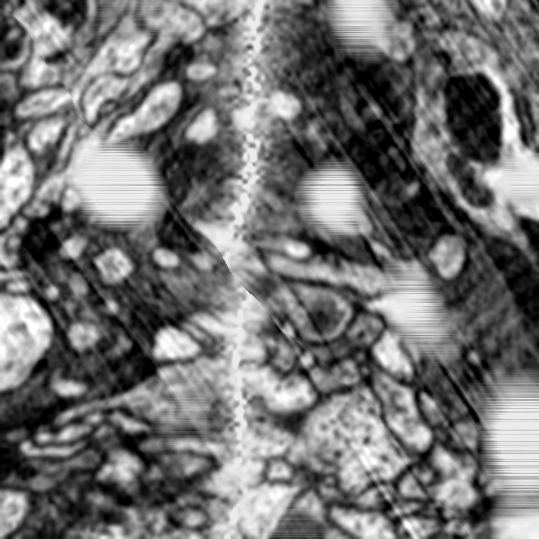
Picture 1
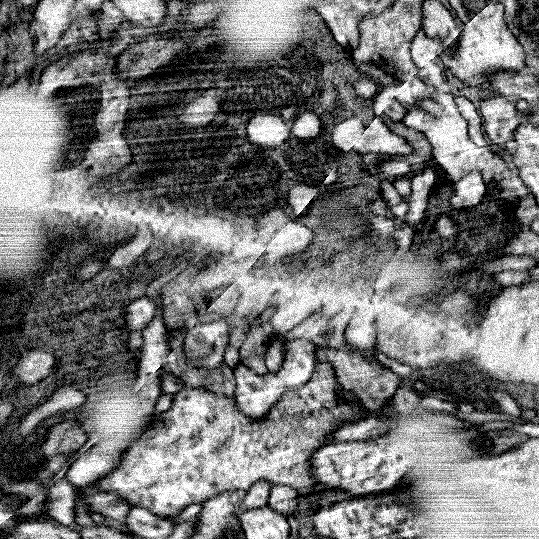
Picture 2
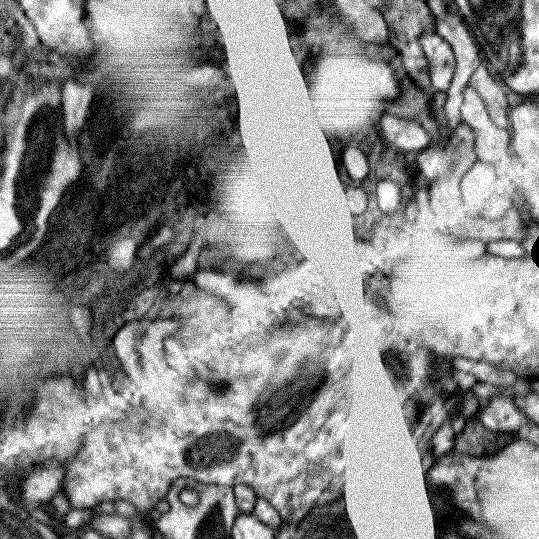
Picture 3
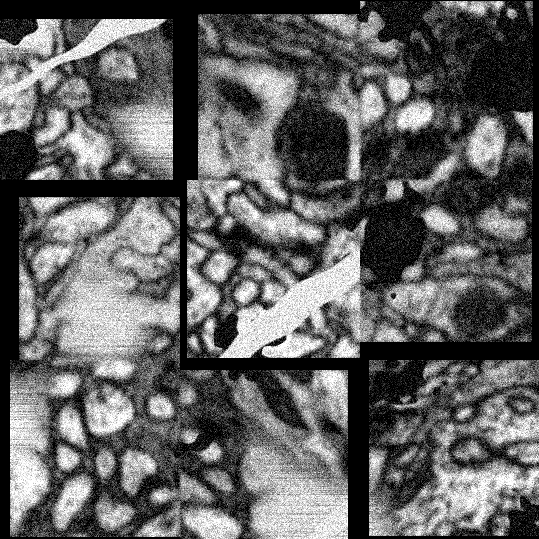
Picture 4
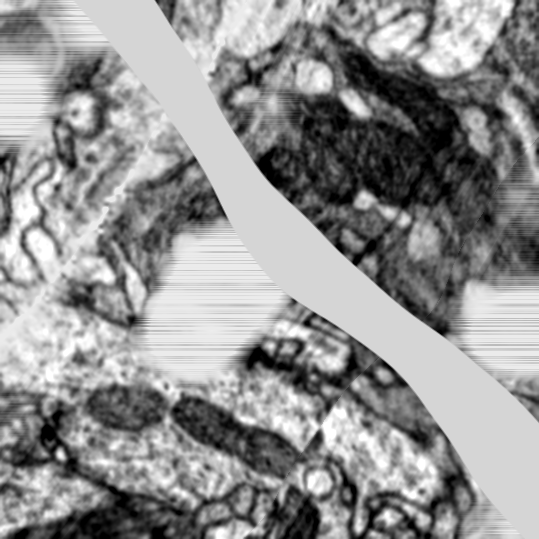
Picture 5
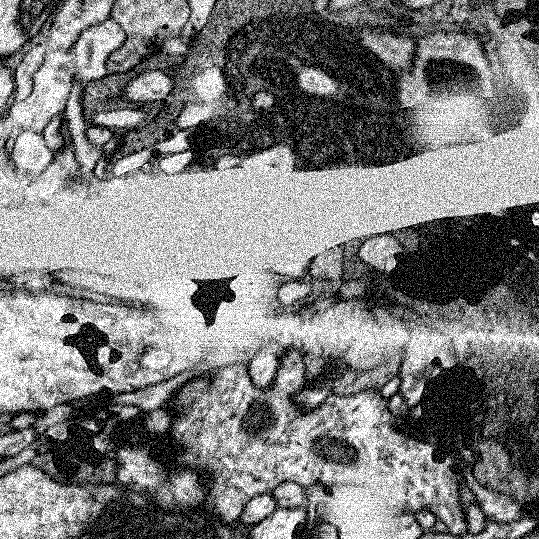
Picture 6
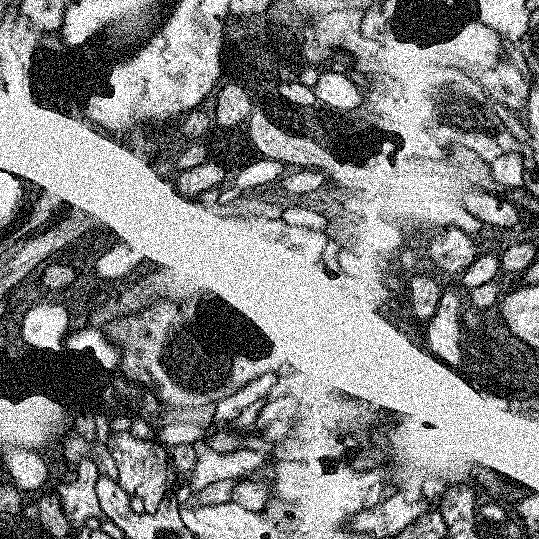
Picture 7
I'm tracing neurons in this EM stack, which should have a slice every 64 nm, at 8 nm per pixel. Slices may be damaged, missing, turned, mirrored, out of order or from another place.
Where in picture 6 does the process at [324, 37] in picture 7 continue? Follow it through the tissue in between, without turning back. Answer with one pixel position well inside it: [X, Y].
[149, 9]

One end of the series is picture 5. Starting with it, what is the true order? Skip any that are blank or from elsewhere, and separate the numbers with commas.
5, 3, 6, 2, 1, 4, 7

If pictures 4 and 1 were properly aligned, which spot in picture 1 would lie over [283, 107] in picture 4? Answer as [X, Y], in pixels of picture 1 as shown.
[446, 75]

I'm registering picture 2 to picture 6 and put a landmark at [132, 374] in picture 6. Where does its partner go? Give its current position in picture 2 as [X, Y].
[423, 356]

